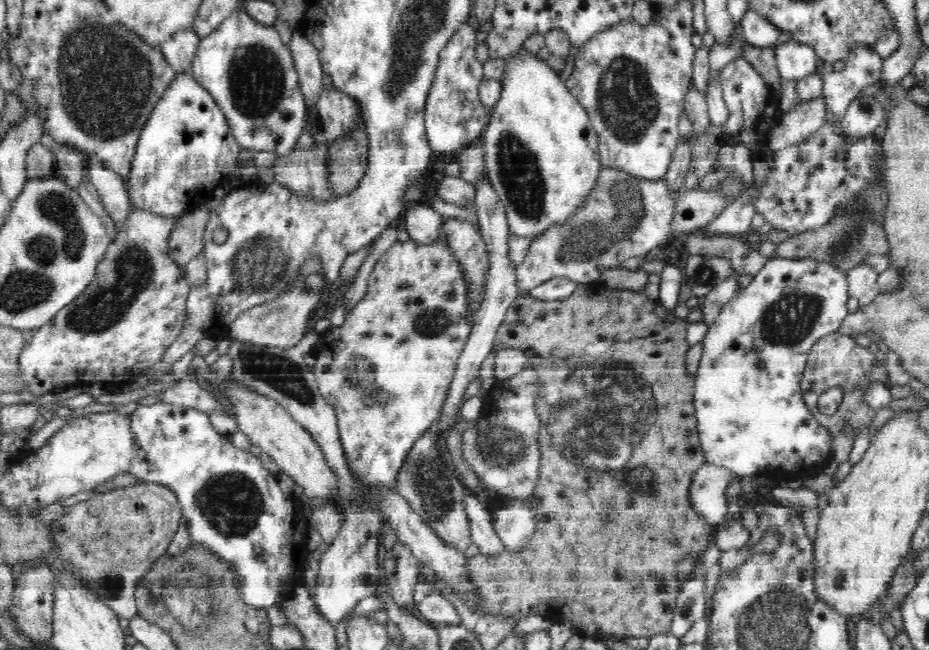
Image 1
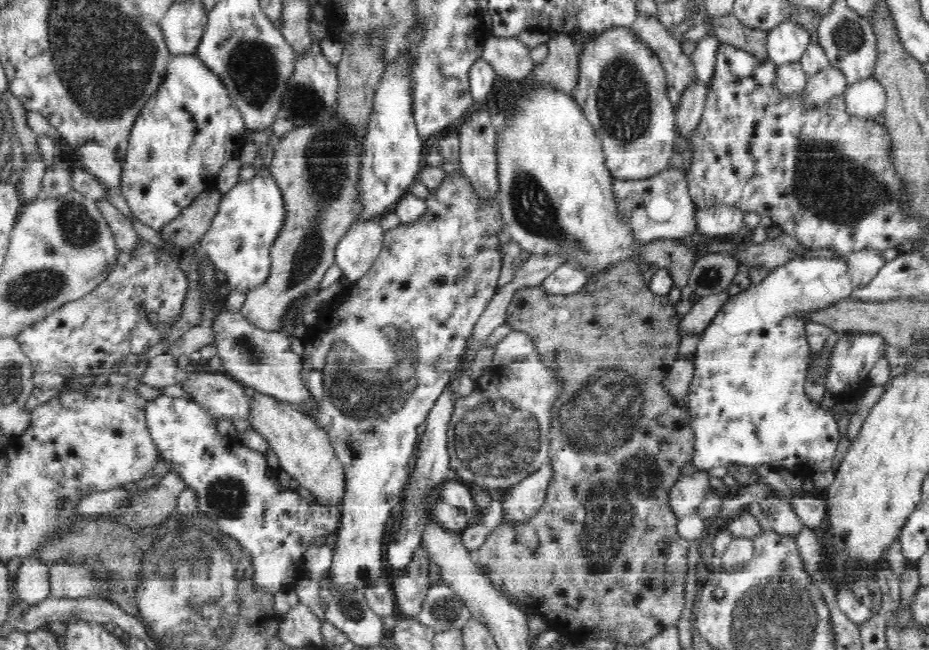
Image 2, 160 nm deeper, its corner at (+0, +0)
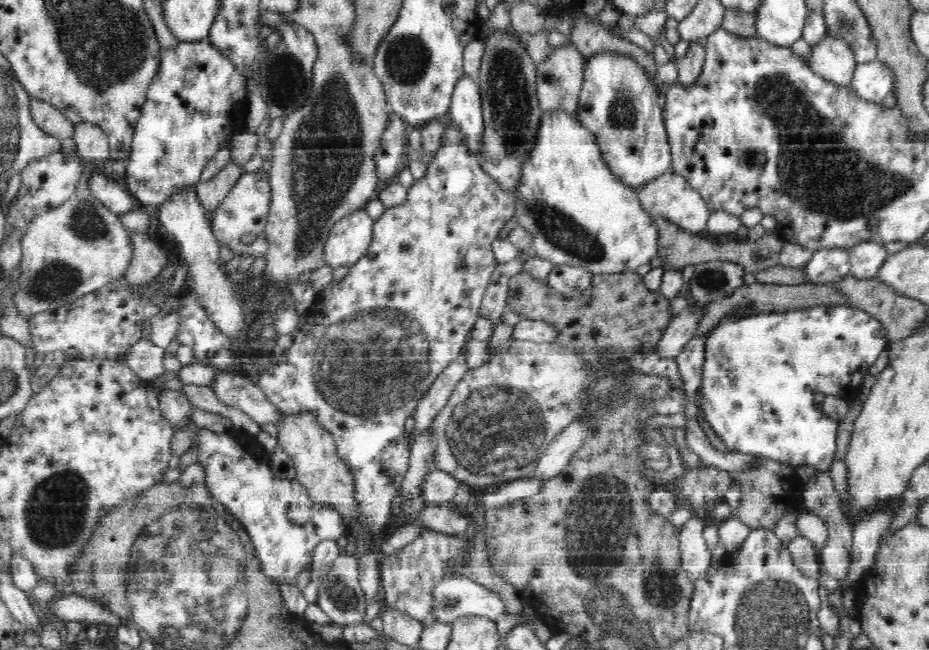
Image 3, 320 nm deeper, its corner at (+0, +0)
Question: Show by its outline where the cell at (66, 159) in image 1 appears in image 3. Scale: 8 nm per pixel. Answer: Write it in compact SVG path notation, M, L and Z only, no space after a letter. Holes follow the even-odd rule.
M97 171L89 180L89 190L93 200L98 199L114 214L126 214L136 207L134 198L131 198L130 192L127 192L121 181L98 174Z

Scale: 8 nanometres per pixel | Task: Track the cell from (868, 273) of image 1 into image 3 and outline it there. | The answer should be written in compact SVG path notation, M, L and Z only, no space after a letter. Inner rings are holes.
M864 242L849 249L849 255L849 275L856 279L869 279L877 274L889 254L884 243Z

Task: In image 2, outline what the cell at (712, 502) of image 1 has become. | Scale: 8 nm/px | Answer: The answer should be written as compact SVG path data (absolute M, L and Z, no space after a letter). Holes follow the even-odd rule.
M706 471L694 472L692 475L677 480L669 490L669 505L678 517L698 512L700 503L712 492L709 484L710 476Z

